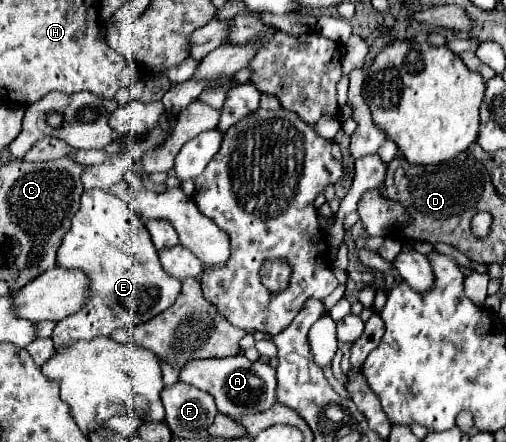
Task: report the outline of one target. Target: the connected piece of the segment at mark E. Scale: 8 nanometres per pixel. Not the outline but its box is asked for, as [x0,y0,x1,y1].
[52,190,180,346]

